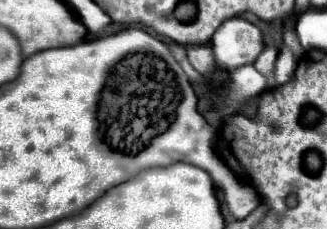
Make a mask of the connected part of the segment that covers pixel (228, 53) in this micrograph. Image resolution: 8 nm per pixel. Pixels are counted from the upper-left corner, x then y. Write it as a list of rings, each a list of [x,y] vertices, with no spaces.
[[[233,17],[225,21],[211,39],[217,67],[233,71],[235,67],[255,63],[265,49],[263,33],[249,21]]]

